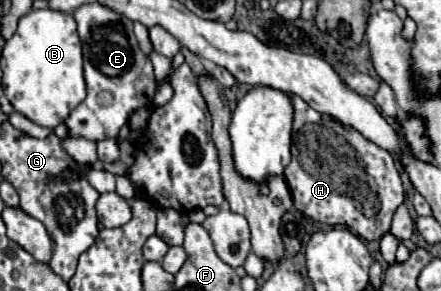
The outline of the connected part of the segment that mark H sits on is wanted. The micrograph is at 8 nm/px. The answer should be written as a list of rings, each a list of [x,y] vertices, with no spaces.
[[[294,97],[292,103],[296,111],[292,161],[284,169],[284,179],[292,193],[294,207],[318,223],[344,225],[366,241],[380,239],[390,231],[394,209],[404,201],[402,181],[392,155],[372,141],[366,141],[356,129],[302,105],[300,97]]]

